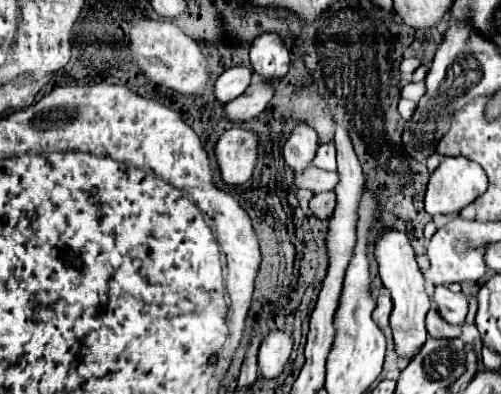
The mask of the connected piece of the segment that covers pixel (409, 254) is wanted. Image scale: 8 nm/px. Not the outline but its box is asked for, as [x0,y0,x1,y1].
[374,227,430,357]

